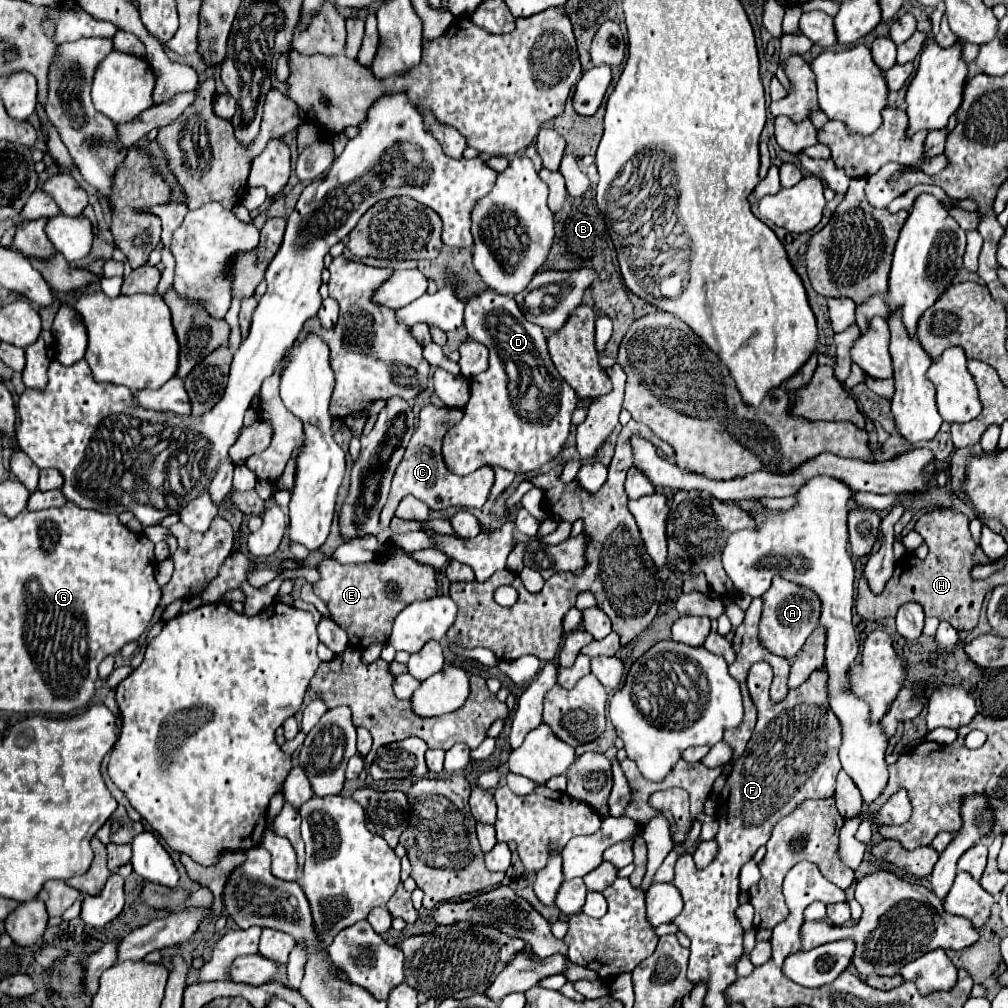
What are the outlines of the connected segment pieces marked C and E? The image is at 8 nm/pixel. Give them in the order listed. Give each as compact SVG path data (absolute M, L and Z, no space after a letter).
M435 405L421 407L419 425L417 425L407 449L405 449L405 455L403 455L399 467L395 469L391 493L389 493L389 499L381 511L381 525L383 527L389 527L399 501L407 495L413 495L419 501L427 503L429 509L433 509L433 511L435 509L447 509L447 507L473 507L473 509L483 507L483 503L487 501L489 491L493 487L493 477L495 477L493 469L483 467L483 469L477 469L475 473L471 473L467 477L457 477L451 471L447 471L443 465L441 439L457 421L459 421L459 409L447 409L447 407L437 409Z
M395 547L397 557L385 563L369 561L357 565L341 565L337 561L323 559L317 567L321 581L315 583L315 593L327 603L333 621L349 635L349 645L365 649L371 643L385 643L391 635L391 625L397 613L415 599L431 599L437 595L435 571L429 565L413 561L403 549Z

